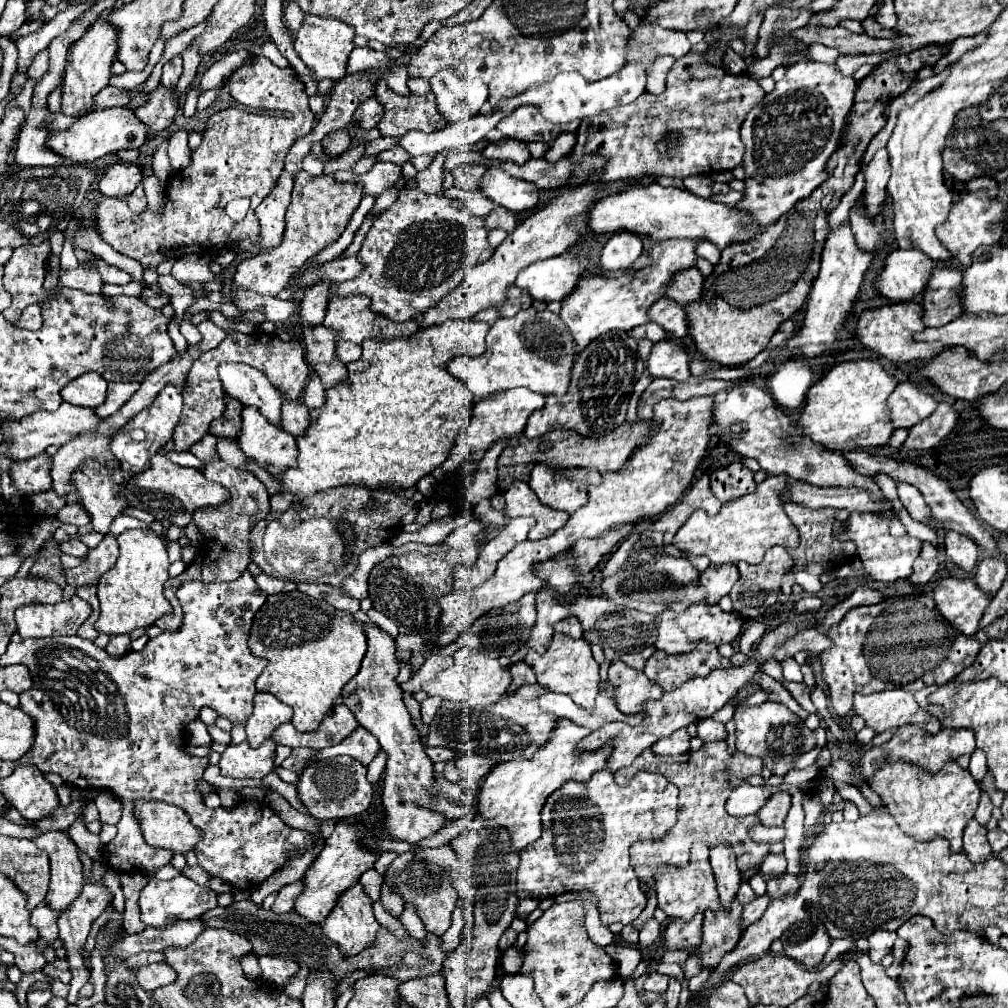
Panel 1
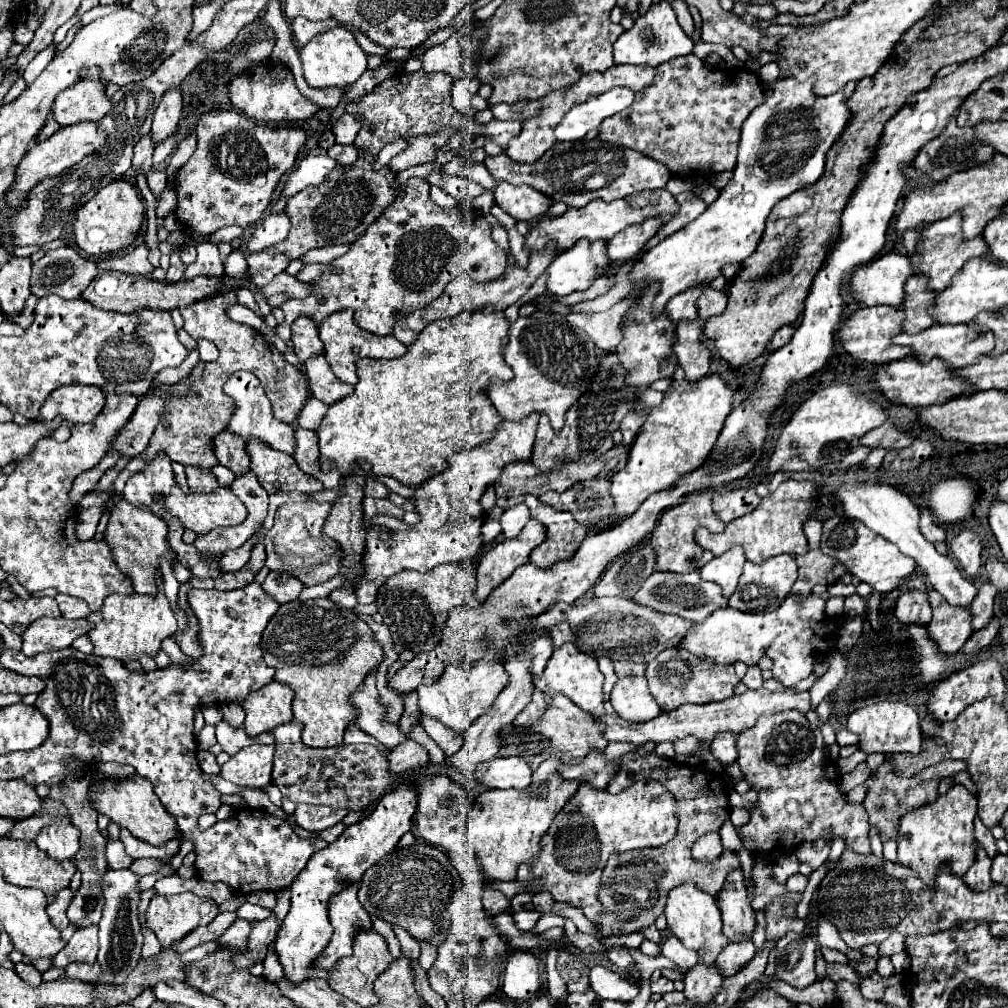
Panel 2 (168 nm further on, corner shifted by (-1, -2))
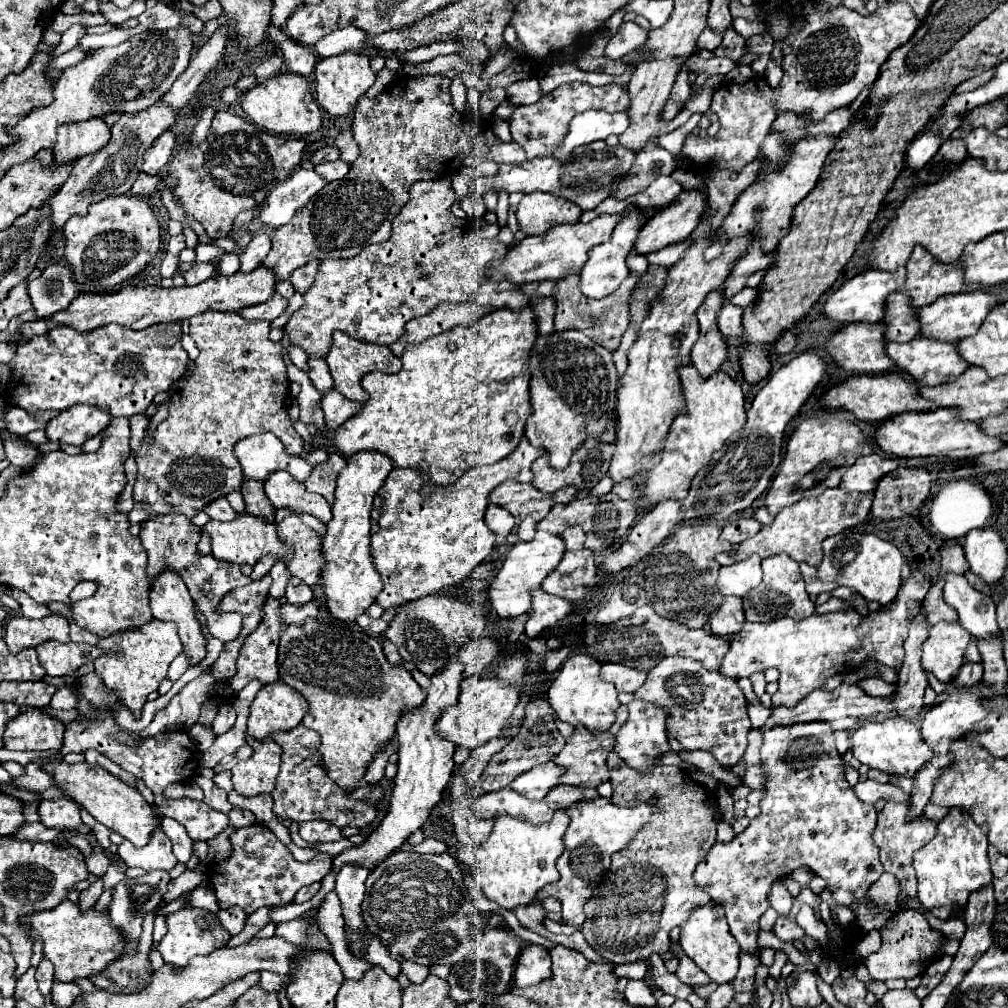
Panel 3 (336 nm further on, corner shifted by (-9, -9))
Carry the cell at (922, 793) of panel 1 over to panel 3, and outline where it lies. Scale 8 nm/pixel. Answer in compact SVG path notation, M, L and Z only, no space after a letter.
M947 812L937 826L937 836L915 852L913 868L917 872L921 906L939 920L961 916L969 894L983 890L993 882L987 858L987 832L973 820L967 820L963 812Z

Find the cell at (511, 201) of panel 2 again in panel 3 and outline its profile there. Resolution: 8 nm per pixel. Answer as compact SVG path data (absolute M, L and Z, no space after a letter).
M545 192L525 194L517 206L519 230L525 236L543 236L559 224L575 224L581 214L577 204Z

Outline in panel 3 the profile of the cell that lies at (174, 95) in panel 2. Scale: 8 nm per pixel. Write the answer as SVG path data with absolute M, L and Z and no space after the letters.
M169 130L163 132L163 136L159 136L155 140L155 144L151 144L147 148L147 152L143 154L143 164L141 164L139 172L157 174L169 162L173 146L175 146L175 134L169 132Z

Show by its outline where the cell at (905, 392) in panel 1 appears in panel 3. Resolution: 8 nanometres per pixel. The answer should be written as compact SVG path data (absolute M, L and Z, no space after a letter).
M869 454L859 458L841 478L841 488L851 492L873 492L877 482L897 468L897 460L881 454Z

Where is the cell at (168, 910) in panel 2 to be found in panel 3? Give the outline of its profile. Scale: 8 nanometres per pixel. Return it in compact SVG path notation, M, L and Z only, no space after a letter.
M191 906L169 914L167 916L167 926L169 926L169 932L161 940L159 952L161 952L163 960L169 966L173 966L173 968L185 968L189 958L193 958L193 956L207 956L213 950L227 946L227 942L231 938L231 934L219 924L219 918L213 912L197 910L197 908L191 908Z

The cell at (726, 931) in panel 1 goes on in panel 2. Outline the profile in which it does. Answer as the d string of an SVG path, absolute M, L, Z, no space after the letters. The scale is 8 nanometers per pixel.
M703 959L685 973L685 997L689 1001L695 1001L697 1005L705 1005L715 997L715 993L721 989L723 975L719 971L717 963L705 965Z

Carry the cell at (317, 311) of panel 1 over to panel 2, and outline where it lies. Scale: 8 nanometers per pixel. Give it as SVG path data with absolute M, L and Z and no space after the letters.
M307 315L297 317L297 321L291 325L291 331L293 331L291 341L295 345L295 353L301 363L307 361L307 357L323 353L323 343L319 339L317 325L311 317L307 317Z

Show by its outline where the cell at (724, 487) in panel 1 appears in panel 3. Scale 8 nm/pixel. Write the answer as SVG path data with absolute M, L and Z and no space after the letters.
M741 518L741 520L735 520L735 522L729 522L723 532L721 532L721 538L731 542L731 544L741 544L743 540L755 536L757 532L761 530L761 524L753 518Z

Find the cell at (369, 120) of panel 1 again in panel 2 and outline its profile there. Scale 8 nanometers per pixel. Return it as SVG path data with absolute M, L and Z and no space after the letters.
M343 113L339 117L339 121L335 125L331 125L331 131L335 135L335 141L337 143L343 143L343 145L353 145L357 133L363 127L363 121L365 121L365 117L351 115L351 113Z

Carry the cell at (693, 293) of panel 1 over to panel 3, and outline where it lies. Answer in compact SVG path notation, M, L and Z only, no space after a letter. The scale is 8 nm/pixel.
M727 302L723 306L723 312L719 314L719 330L727 338L735 340L735 344L743 338L743 324L741 324L741 320L743 320L743 310L739 306L733 306L731 302Z

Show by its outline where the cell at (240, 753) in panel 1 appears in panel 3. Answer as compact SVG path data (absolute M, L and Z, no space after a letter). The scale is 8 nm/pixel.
M273 740L253 742L255 754L245 760L237 762L231 768L233 786L243 796L257 796L265 792L273 792L275 778L279 774L281 764L281 746Z

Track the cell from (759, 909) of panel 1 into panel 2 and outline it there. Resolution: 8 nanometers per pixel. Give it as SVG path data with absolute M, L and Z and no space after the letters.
M743 937L739 941L729 941L717 957L723 977L737 973L737 969L743 967L753 955L755 955L755 945L753 945L751 937Z

